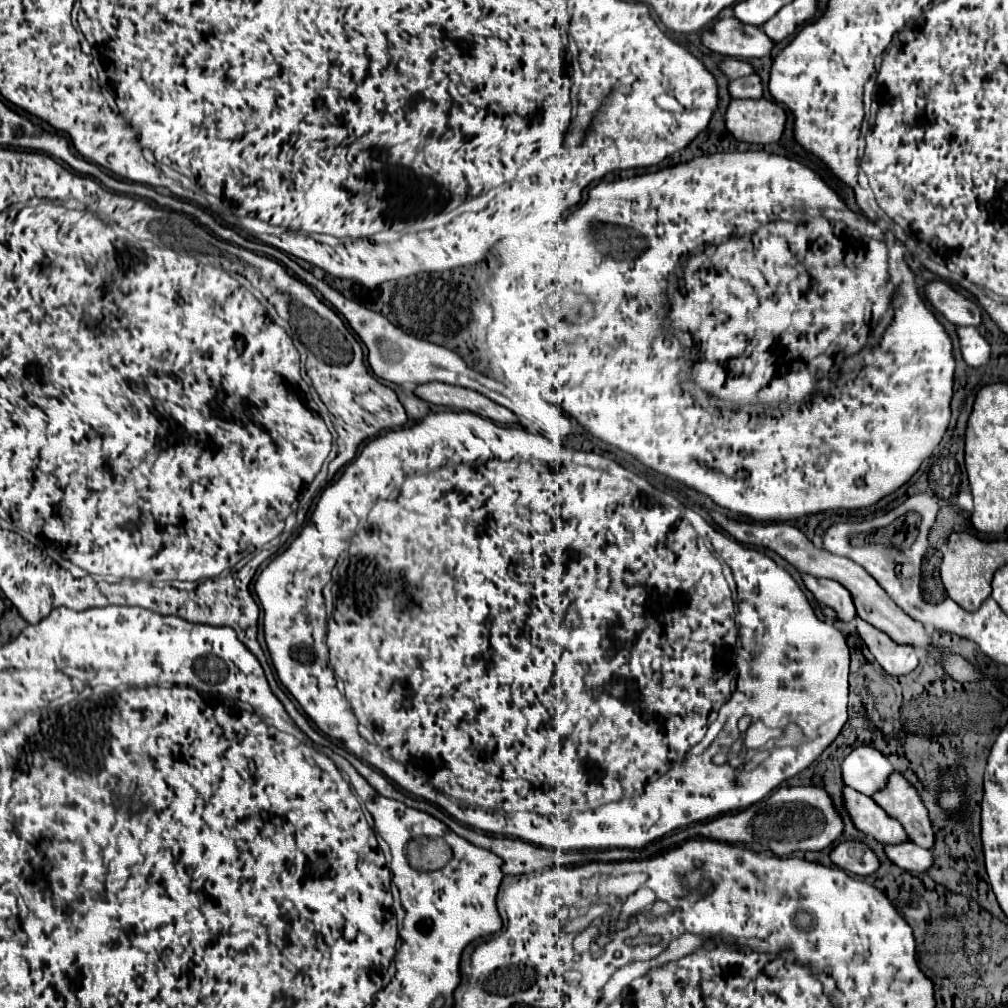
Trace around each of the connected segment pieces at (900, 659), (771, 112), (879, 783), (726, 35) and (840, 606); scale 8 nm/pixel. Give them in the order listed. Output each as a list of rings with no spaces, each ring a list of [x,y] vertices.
[[[856,617],[856,629],[860,639],[866,643],[874,659],[888,675],[906,675],[916,669],[918,651],[914,651],[914,647],[894,643],[886,633],[878,631],[872,625],[866,625],[866,621],[858,617]]]
[[[732,99],[726,115],[726,129],[744,143],[774,143],[786,125],[784,109],[768,99]]]
[[[856,747],[842,761],[844,785],[848,785],[864,795],[872,795],[874,791],[882,789],[892,771],[894,769],[888,763],[888,759],[872,747]]]
[[[734,17],[718,19],[700,35],[700,41],[706,49],[714,53],[738,59],[764,57],[774,47],[774,43],[760,27],[746,27]]]
[[[802,575],[802,581],[804,581],[806,589],[820,603],[832,607],[842,621],[850,621],[852,617],[856,617],[850,593],[840,583],[834,583],[834,579],[820,579],[820,577],[816,579],[814,575]]]

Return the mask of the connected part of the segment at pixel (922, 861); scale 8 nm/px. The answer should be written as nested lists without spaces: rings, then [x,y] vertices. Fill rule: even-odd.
[[[904,841],[898,845],[884,845],[884,853],[894,865],[906,871],[926,873],[926,869],[932,865],[932,853],[910,841]]]

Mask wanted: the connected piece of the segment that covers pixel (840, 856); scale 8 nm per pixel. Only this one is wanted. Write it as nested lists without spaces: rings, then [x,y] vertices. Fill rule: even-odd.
[[[842,841],[842,843],[838,843],[832,849],[830,859],[836,867],[840,867],[848,873],[860,875],[860,877],[872,875],[880,865],[876,855],[872,853],[872,849],[864,843],[860,843],[860,841]]]

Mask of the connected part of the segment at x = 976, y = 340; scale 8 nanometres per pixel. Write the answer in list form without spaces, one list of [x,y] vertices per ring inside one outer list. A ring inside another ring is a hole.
[[[958,327],[956,333],[958,333],[958,339],[960,339],[962,359],[966,361],[968,367],[982,367],[990,361],[990,345],[978,333],[976,327]]]

